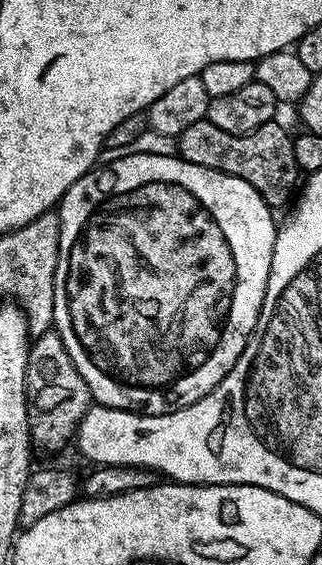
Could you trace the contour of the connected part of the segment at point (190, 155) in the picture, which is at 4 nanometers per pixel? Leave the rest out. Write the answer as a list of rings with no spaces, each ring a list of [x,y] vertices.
[[[204,119],[181,131],[177,138],[177,153],[189,163],[219,169],[237,179],[245,179],[245,183],[252,185],[267,205],[278,207],[290,199],[295,184],[297,189],[301,181],[301,170],[293,155],[292,134],[287,134],[279,124],[278,120],[273,120],[257,127],[257,131],[229,135],[229,131],[221,131],[221,127],[213,127],[213,123]]]

